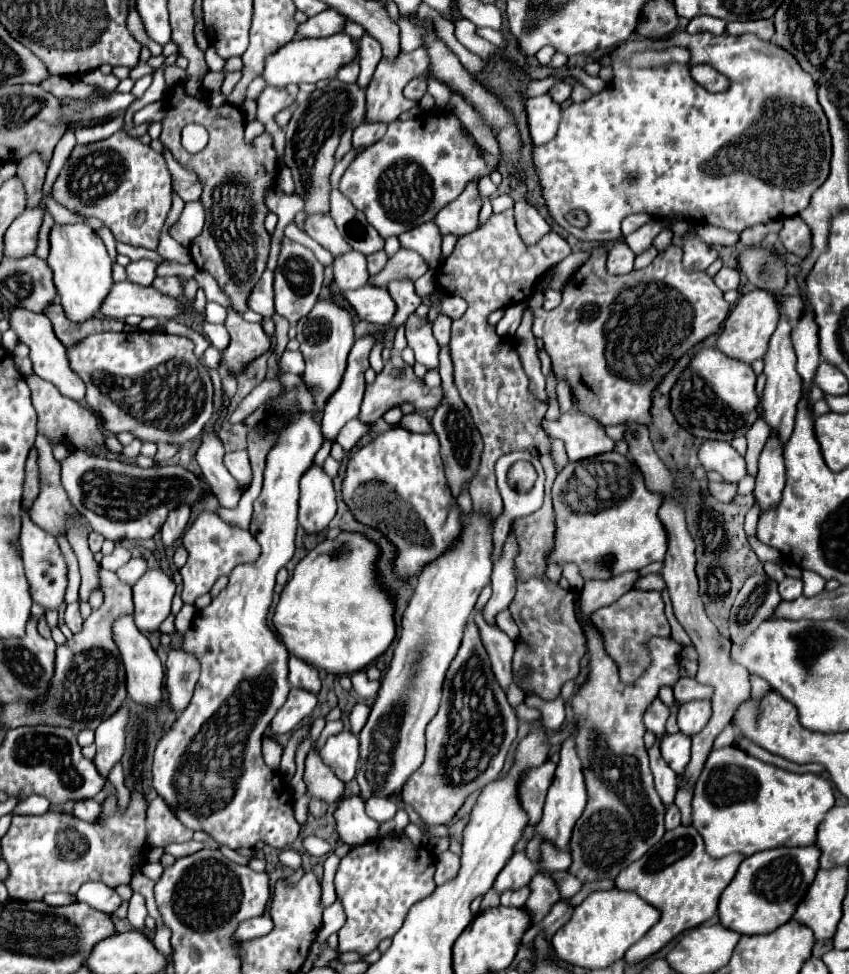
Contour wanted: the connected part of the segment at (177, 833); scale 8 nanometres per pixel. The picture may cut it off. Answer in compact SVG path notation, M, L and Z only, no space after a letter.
M155 798L147 810L149 846L167 846L173 842L187 842L193 838L193 830L183 826L163 798Z

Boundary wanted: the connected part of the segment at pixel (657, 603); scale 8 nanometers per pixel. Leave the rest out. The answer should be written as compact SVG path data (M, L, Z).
M631 590L623 594L617 602L599 608L591 614L591 622L597 626L597 630L605 638L605 650L619 668L619 675L623 683L632 684L641 677L647 664L649 656L645 650L645 642L651 636L669 636L671 628L663 610L663 598L661 592L647 592L647 590Z

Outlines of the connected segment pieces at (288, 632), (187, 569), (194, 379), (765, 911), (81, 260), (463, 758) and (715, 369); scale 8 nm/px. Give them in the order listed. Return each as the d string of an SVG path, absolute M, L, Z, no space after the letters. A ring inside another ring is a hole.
M347 530L333 540L325 538L305 558L301 558L301 562L295 566L293 578L281 592L281 600L273 616L277 634L291 654L315 668L327 670L329 674L353 674L369 666L391 646L395 638L397 604L393 594L379 582L379 558L381 548L377 542L369 540L361 532Z
M201 512L185 530L181 536L181 546L187 550L189 558L187 564L179 570L183 578L183 592L181 598L185 604L193 604L199 596L207 594L215 580L223 574L229 574L237 564L243 562L255 562L261 554L257 540L251 536L251 532L233 528L225 524L215 512Z
M103 332L83 338L67 348L71 368L81 376L87 386L87 404L101 416L107 432L131 432L143 442L171 442L189 444L195 442L203 426L213 416L213 386L207 368L193 354L193 342L179 334L155 334L155 332L129 332L115 334Z
M817 846L809 848L773 848L747 856L731 884L723 890L719 900L719 922L733 932L743 936L769 934L779 926L787 924L793 910L807 894L819 868ZM749 930L769 930L769 932L749 932Z
M83 222L55 224L51 228L49 242L51 242L51 250L49 250L47 264L53 272L53 282L59 292L61 306L69 320L83 322L99 310L105 294L109 294L109 286L113 284L111 278L113 260L107 254L107 248L103 240L97 236L97 232Z
M469 622L465 628L461 648L447 670L441 706L435 718L429 722L425 738L425 760L421 768L405 782L401 798L415 808L423 822L441 826L451 822L467 796L499 776L507 752L517 738L515 710L507 702L507 696L491 670L489 656L473 622ZM451 706L461 706L461 710L451 710Z
M703 348L695 354L689 370L679 376L679 382L671 390L671 410L677 422L681 422L693 436L731 442L735 436L745 436L759 418L755 382L757 374L749 364L733 360L715 348Z

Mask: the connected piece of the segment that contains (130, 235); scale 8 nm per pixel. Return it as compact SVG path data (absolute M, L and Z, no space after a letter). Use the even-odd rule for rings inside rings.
M117 132L107 140L75 146L69 162L65 164L65 170L61 170L61 176L53 186L53 198L69 210L79 212L81 216L97 216L119 242L157 250L159 234L171 210L171 174L167 170L163 154L131 138L127 132Z

